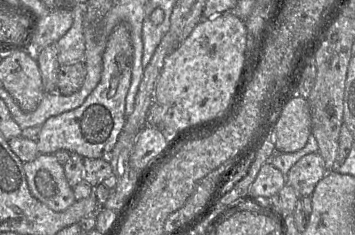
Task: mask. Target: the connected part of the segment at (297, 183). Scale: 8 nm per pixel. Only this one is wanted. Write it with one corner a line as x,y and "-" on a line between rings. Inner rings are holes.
317,153
303,156
288,172
287,184
292,186
300,197
311,197
318,182
325,176
323,158

